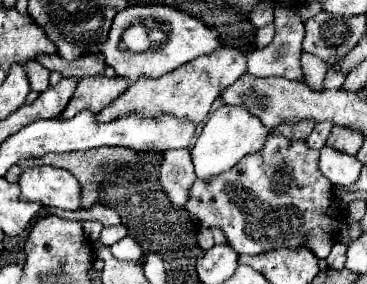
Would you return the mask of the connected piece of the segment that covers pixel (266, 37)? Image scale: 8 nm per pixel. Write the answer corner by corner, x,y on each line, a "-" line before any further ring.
274,24
260,28
260,30
256,32
256,46
258,46
258,48
264,48
264,46
268,46
268,44
272,42
272,38
274,38

